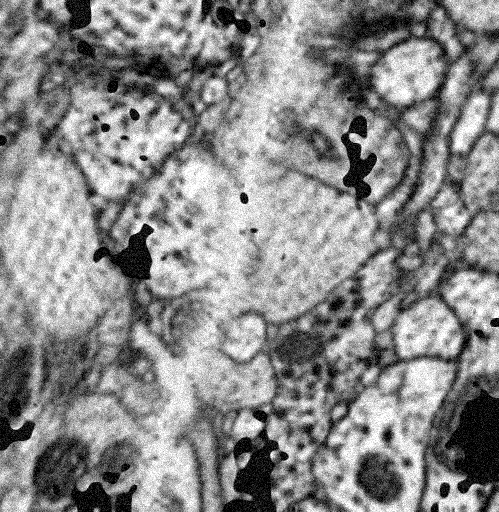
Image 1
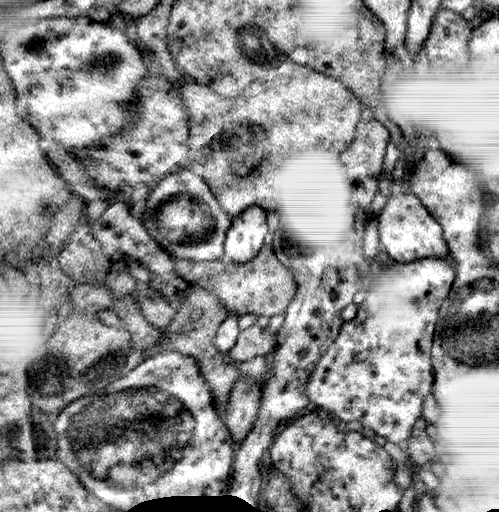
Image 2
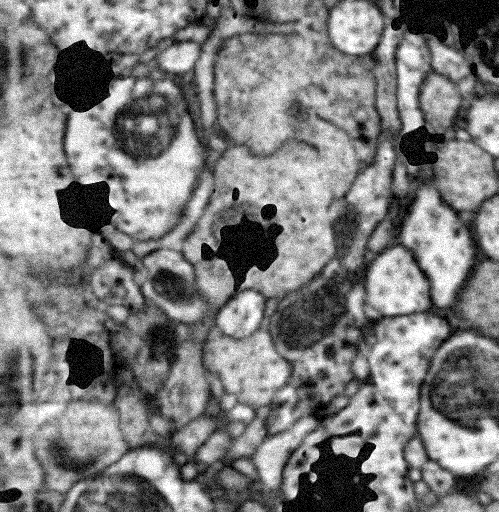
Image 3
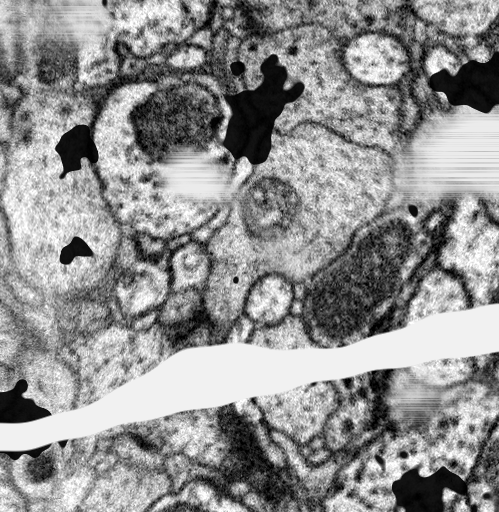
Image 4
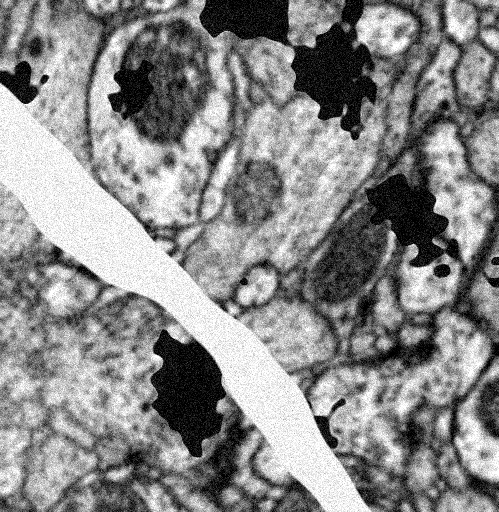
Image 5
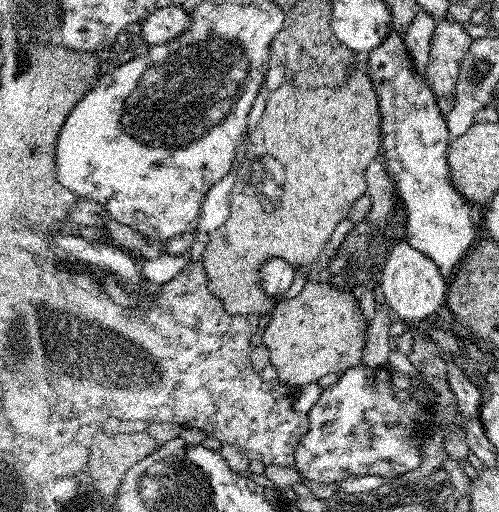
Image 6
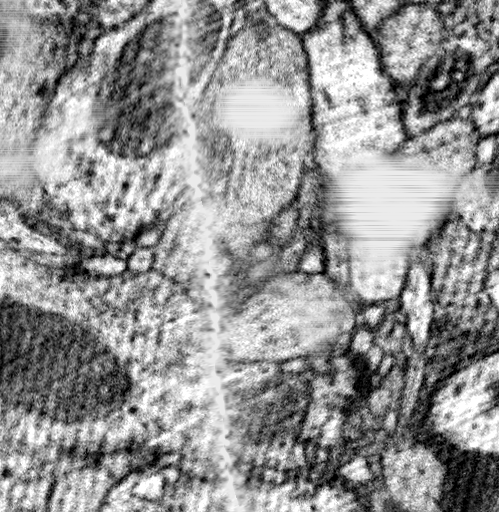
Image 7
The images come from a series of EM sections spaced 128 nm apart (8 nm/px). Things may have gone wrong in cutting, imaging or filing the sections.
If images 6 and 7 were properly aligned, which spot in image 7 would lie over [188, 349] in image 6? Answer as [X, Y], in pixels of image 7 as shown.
[134, 348]

